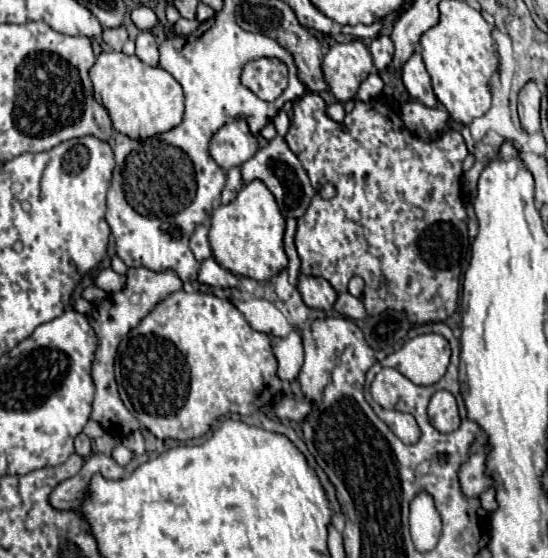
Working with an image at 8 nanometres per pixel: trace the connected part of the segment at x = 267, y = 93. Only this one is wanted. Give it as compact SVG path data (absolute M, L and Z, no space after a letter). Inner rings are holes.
M257 58L243 66L241 84L261 100L275 100L287 88L287 66L277 58Z

